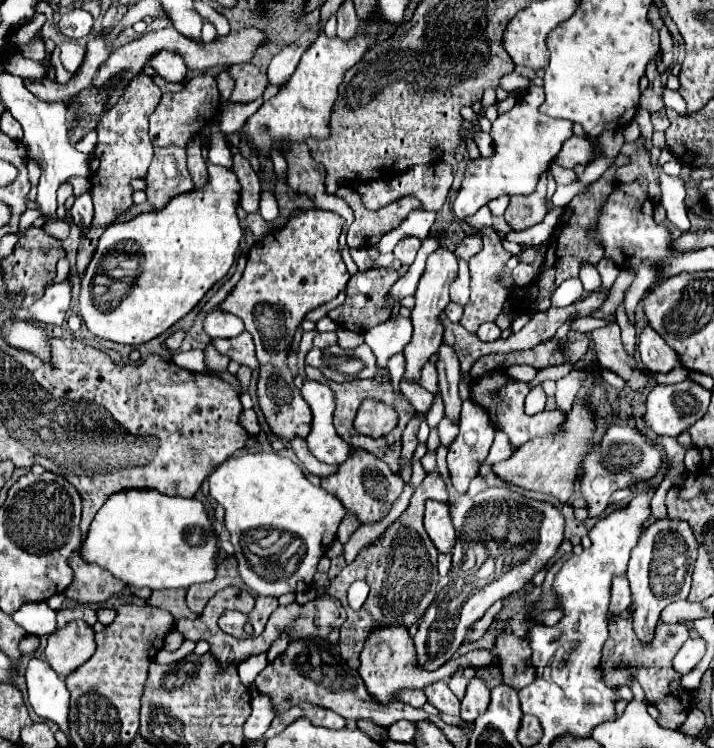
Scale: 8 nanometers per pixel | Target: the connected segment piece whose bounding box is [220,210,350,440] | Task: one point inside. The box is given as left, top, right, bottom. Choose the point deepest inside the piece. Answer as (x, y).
(287, 275)

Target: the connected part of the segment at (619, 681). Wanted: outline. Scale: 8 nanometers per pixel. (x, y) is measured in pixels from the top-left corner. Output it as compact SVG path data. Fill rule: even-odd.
M660 620L658 626L656 626L652 644L640 644L640 640L634 638L634 648L632 650L636 650L636 652L632 652L632 656L628 656L628 650L624 650L622 644L616 644L616 648L606 648L606 644L604 644L602 660L600 660L604 680L608 680L608 684L614 690L618 686L626 686L632 678L642 682L640 686L646 692L648 702L652 706L660 708L664 718L672 718L672 726L662 726L662 728L680 730L680 726L684 724L684 720L686 720L686 716L692 708L692 694L688 694L688 690L680 684L680 674L676 674L676 670L672 668L672 660L686 640L688 640L688 626L686 624L682 624L682 622L666 624L666 622Z

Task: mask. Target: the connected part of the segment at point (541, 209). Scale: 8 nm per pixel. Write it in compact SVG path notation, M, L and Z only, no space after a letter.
M540 176L536 190L530 196L512 196L506 208L506 222L512 230L526 230L542 222L546 216L546 176Z

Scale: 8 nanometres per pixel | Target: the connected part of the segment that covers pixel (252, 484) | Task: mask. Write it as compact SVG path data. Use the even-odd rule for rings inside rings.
M258 452L228 458L216 470L212 470L208 478L210 478L210 496L226 510L224 522L232 534L230 542L236 548L238 570L244 584L258 594L272 594L272 596L298 592L300 586L310 586L314 582L316 566L326 552L326 546L336 538L336 528L340 526L340 520L346 516L346 508L342 506L342 502L324 488L308 482L304 472L290 458L274 452ZM296 538L298 538L298 552L288 562L278 560L288 550L290 542Z

